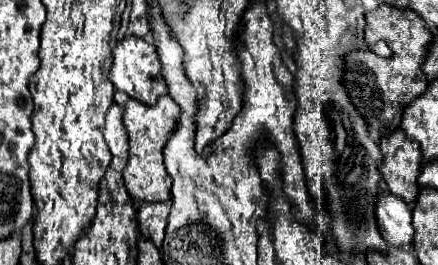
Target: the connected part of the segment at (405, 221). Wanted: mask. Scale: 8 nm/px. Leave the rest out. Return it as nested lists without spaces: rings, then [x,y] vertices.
[[[381,192],[377,198],[377,226],[389,246],[405,246],[413,242],[411,208],[391,192]]]

